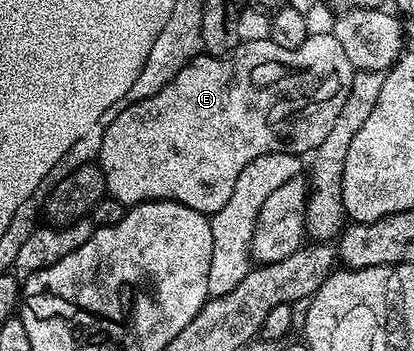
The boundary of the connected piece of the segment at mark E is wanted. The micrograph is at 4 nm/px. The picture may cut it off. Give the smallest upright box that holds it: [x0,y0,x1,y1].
[95,32,354,216]

